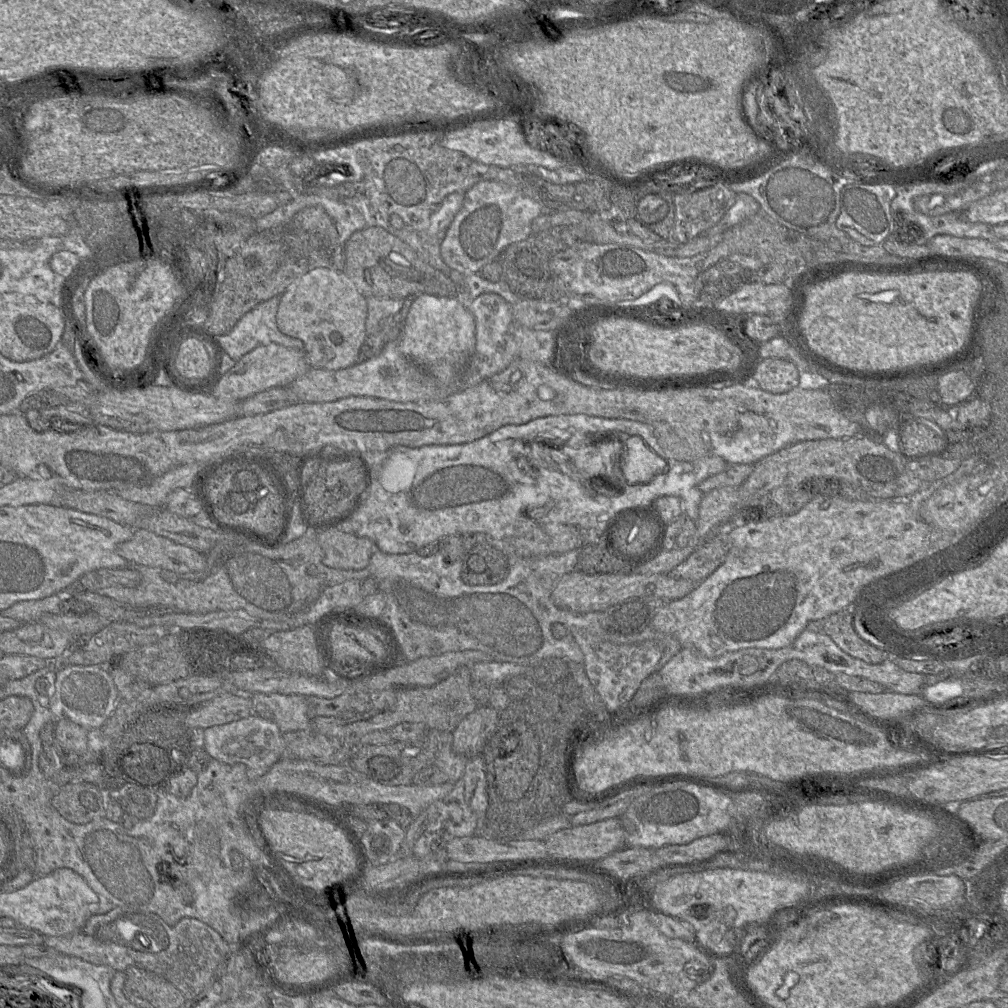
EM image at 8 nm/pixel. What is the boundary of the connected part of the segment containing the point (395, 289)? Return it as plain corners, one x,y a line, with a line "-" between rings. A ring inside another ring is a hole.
366,227
353,233
344,245
344,259
345,274
365,298
405,299
412,294
452,297
461,292
461,278
465,276
451,269
449,274
443,274
426,263
409,245
380,227

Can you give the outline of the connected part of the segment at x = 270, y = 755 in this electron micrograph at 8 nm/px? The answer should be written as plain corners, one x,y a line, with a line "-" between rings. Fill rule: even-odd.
256,714
204,731
204,750
225,764
242,764
254,772
267,772
285,756
284,735
278,726

